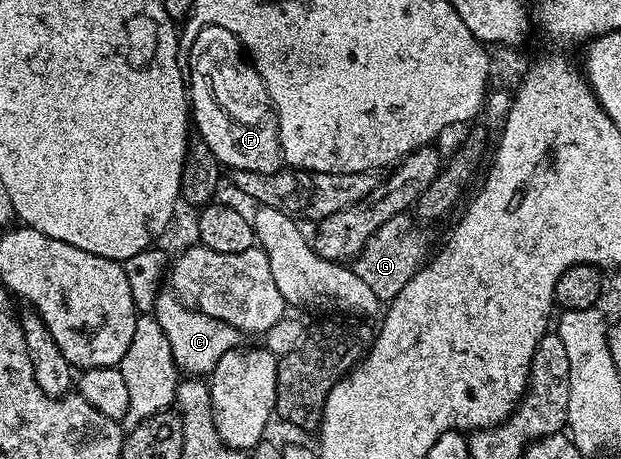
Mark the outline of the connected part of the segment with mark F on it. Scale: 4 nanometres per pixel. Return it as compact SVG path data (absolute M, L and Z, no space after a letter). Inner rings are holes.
M214 24L199 30L195 42L189 47L187 87L196 135L203 137L207 146L211 146L211 154L215 154L220 164L229 170L251 170L259 174L282 171L281 139L273 99L269 97L263 78L243 51L241 41L231 34L231 30L223 30L223 26Z

